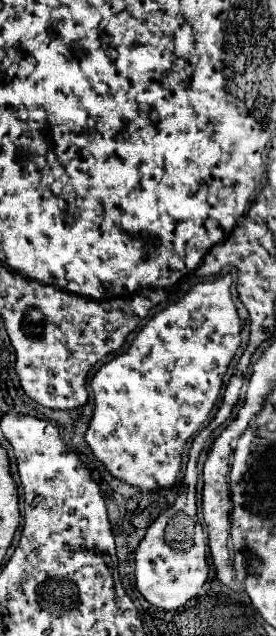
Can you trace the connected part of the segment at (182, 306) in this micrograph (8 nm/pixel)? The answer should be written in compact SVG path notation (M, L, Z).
M229 273L215 281L193 285L183 297L153 315L125 353L111 359L95 373L91 381L95 409L85 441L113 477L141 491L157 491L175 483L177 473L181 471L183 447L207 421L219 397L223 375L239 347L241 319L233 305L229 287Z

